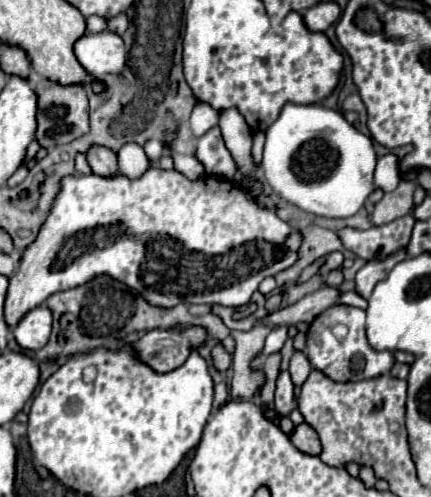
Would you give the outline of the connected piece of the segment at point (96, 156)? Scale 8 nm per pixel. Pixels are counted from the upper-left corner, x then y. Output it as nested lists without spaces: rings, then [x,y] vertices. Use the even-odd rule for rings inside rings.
[[[91,147],[91,151],[87,153],[87,161],[89,161],[93,173],[99,177],[119,175],[117,155],[113,151],[107,151],[105,147]]]

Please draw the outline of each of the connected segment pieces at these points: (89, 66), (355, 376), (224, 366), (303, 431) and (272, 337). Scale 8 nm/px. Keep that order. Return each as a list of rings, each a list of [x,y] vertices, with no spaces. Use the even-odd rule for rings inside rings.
[[[111,31],[85,33],[75,43],[75,55],[93,77],[119,73],[125,69],[127,61],[127,49],[123,39]]]
[[[333,305],[327,311],[323,311],[323,315],[317,315],[315,321],[311,323],[309,331],[307,331],[307,345],[305,345],[305,355],[309,357],[311,367],[319,369],[321,373],[325,373],[327,377],[331,377],[333,381],[363,381],[363,379],[371,379],[371,377],[379,377],[391,371],[395,357],[391,351],[375,351],[365,337],[365,311],[359,307],[351,307],[351,305]],[[335,323],[345,323],[349,327],[349,335],[345,339],[345,343],[339,343],[335,339],[335,335],[331,335],[331,327]]]
[[[221,345],[213,349],[213,365],[217,371],[227,371],[231,367],[231,355]]]
[[[307,423],[295,425],[295,429],[289,435],[289,439],[303,453],[309,453],[309,455],[319,455],[321,453],[319,435],[315,435],[315,429],[311,425],[307,425]]]
[[[285,325],[273,327],[271,333],[269,333],[267,339],[265,339],[265,355],[271,355],[271,353],[275,353],[275,351],[281,351],[285,339],[287,339],[287,327],[285,327]]]

